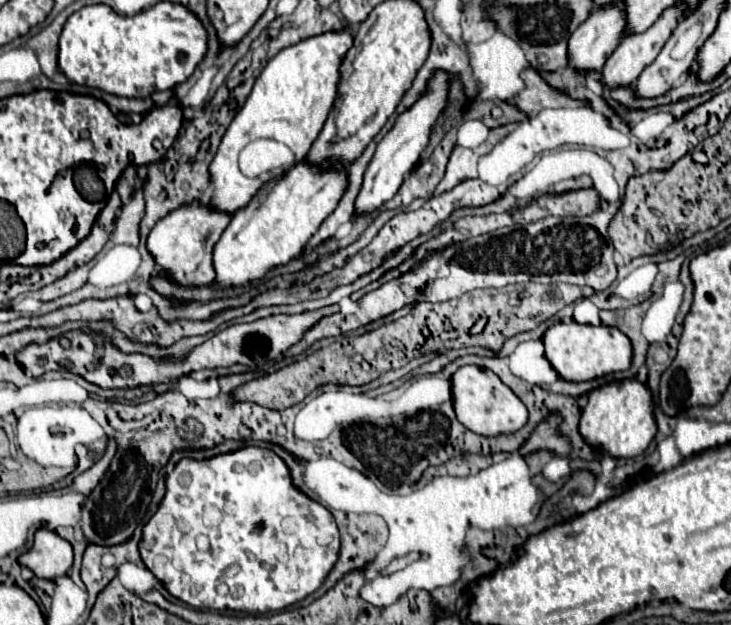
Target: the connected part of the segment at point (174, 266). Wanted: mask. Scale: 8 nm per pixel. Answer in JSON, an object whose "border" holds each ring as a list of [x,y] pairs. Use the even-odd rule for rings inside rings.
{"border":[[[202,204],[178,208],[178,212],[170,212],[170,216],[164,216],[152,228],[146,240],[146,248],[166,278],[178,282],[184,288],[206,286],[214,280],[214,268],[210,260],[212,248],[218,242],[218,236],[222,236],[230,218],[232,216],[218,216],[218,212],[206,212]]]}

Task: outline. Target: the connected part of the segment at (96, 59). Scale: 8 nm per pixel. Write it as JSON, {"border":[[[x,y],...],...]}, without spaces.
{"border":[[[158,2],[156,6],[136,16],[120,16],[110,6],[96,4],[84,6],[66,20],[58,44],[58,68],[74,84],[100,88],[114,96],[146,98],[156,90],[170,90],[176,84],[184,82],[194,72],[196,64],[204,58],[204,54],[206,54],[206,32],[200,20],[186,6]]]}

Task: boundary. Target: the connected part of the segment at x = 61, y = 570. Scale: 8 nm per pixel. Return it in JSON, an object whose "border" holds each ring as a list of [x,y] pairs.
{"border":[[[40,528],[34,536],[34,546],[20,556],[20,564],[30,568],[38,578],[56,580],[66,576],[72,568],[74,554],[68,540],[52,530]]]}

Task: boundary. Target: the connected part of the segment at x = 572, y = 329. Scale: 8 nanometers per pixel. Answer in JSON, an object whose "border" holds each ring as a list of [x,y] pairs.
{"border":[[[558,322],[552,324],[544,334],[546,358],[550,360],[552,368],[558,372],[560,378],[568,382],[586,382],[596,380],[600,376],[612,372],[624,372],[630,368],[632,360],[632,344],[626,334],[618,328],[608,326],[582,326],[578,322]]]}

